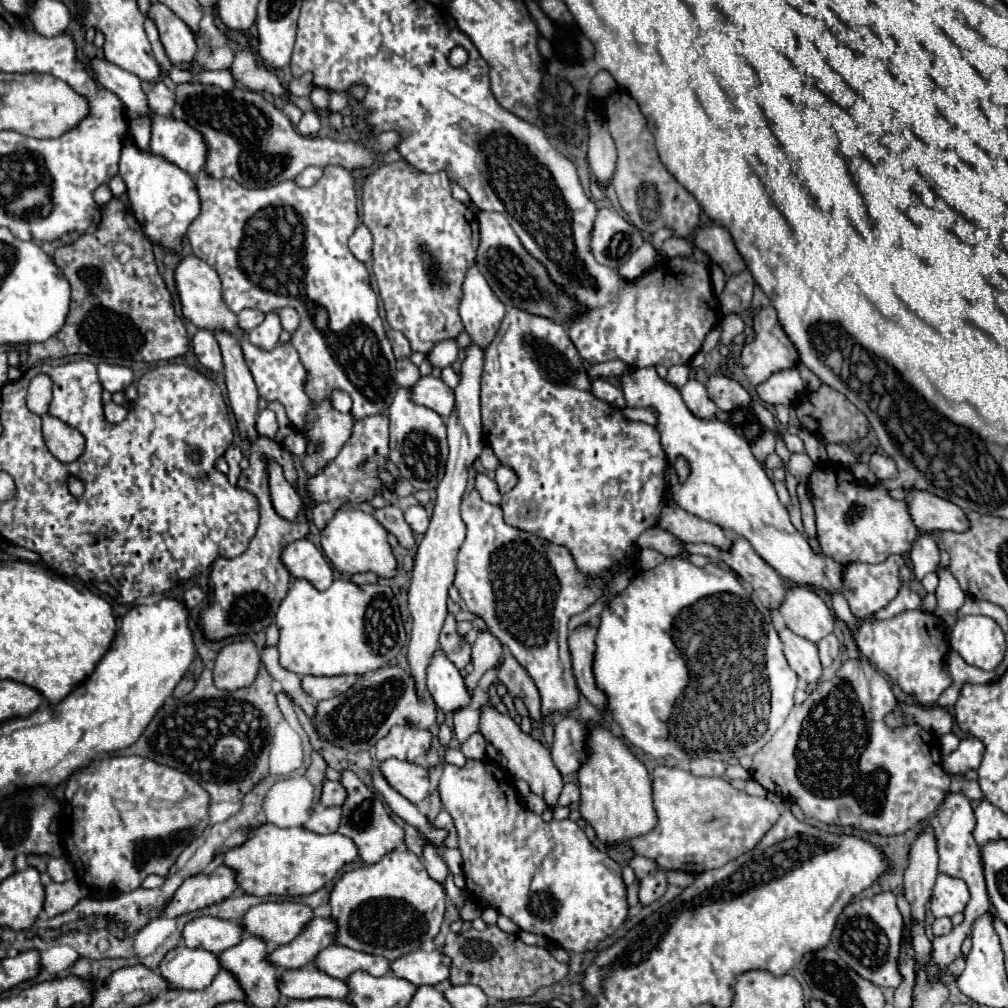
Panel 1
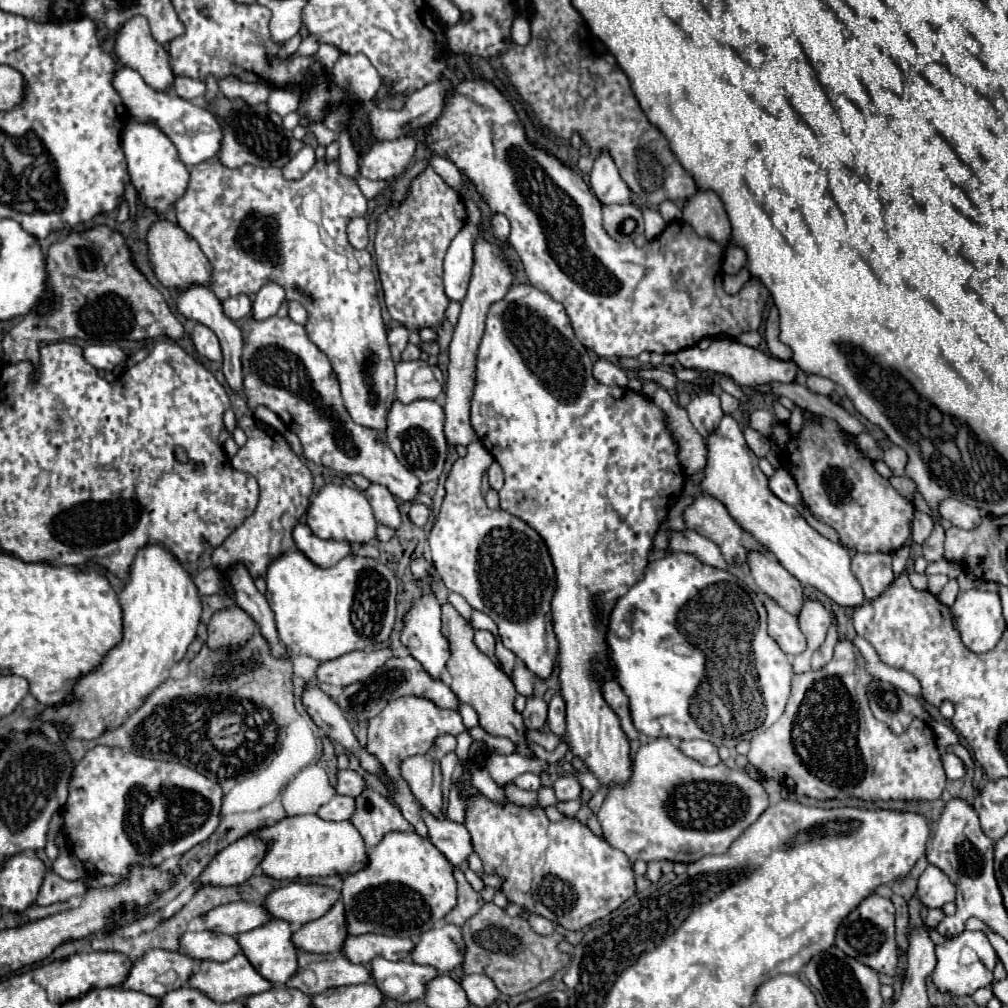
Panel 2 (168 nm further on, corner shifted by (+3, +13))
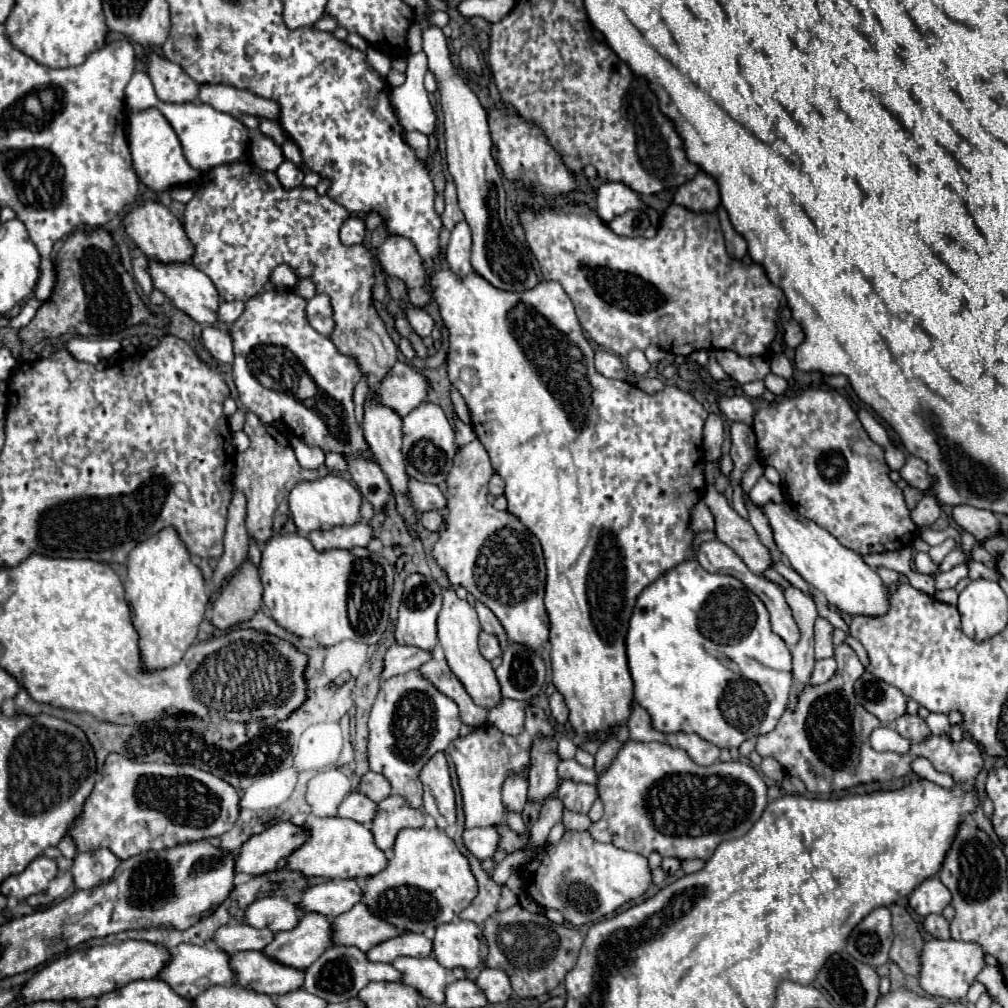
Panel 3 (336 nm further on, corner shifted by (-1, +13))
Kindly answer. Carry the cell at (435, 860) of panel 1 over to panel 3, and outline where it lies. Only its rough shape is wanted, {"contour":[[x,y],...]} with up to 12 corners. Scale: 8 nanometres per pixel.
{"contour":[[418,671],[382,683],[368,765],[422,807],[420,769],[458,737],[458,705]]}

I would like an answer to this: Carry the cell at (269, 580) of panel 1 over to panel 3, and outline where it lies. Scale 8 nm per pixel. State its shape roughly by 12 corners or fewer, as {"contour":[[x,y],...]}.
{"contour":[[246,413],[250,447],[236,455],[246,529],[258,545],[290,517],[302,469],[290,441]]}

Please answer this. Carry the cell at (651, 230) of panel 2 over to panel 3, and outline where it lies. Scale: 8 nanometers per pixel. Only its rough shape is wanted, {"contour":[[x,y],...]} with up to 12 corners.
{"contour":[[618,181],[598,187],[596,211],[604,223],[630,209],[644,211],[658,227],[660,211]]}

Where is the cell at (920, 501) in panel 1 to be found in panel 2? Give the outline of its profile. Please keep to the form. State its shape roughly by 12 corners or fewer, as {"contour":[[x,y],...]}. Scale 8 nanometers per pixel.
{"contour":[[956,499],[942,501],[940,515],[954,527],[976,529],[978,507]]}

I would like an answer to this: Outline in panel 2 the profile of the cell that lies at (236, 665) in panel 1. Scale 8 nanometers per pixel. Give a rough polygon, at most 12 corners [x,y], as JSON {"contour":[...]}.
{"contour":[[240,607],[216,611],[208,647],[244,645],[254,619]]}

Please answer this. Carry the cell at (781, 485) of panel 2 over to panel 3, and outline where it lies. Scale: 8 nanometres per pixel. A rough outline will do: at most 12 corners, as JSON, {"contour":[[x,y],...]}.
{"contour":[[760,477],[750,499],[756,505],[784,503],[786,489]]}

